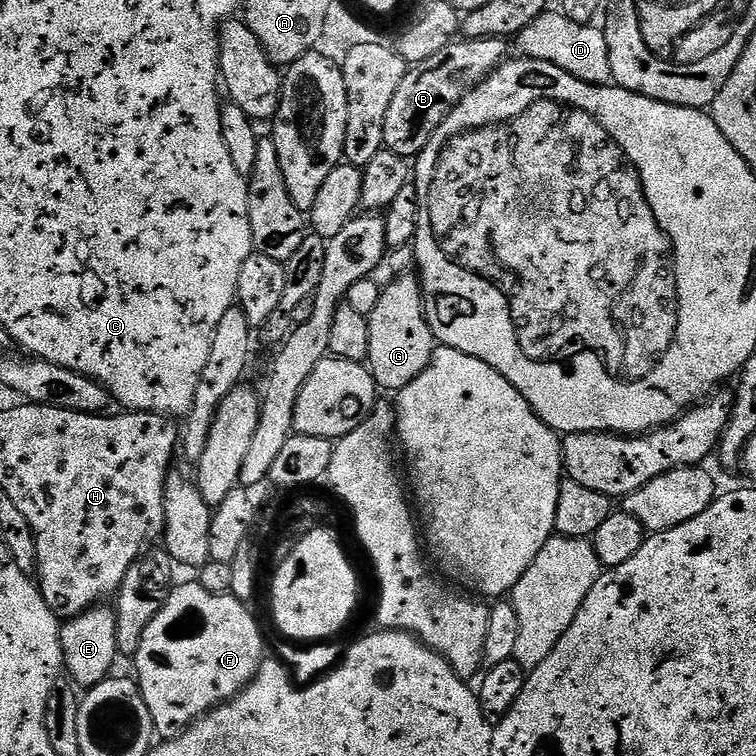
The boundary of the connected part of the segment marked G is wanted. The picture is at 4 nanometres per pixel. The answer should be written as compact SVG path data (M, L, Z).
M415 275L400 276L389 284L385 283L378 306L374 306L367 318L370 350L366 367L376 380L377 389L399 393L401 388L414 382L422 370L426 370L432 353L438 347L432 327L428 325L428 315L424 312L424 291L420 289L419 279Z

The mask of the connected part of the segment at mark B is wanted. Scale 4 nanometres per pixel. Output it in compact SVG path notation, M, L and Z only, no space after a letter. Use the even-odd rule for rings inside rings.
M456 38L445 48L438 50L438 54L426 58L421 64L411 65L406 78L402 78L402 86L398 86L394 99L386 109L385 149L405 158L419 156L426 142L430 142L434 130L442 126L453 106L504 63L509 55L506 45L504 40L490 38Z

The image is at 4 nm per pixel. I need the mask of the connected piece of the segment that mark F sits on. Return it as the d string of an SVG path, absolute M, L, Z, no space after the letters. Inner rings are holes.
M198 582L177 583L168 593L168 601L162 606L162 610L158 610L158 614L154 614L154 622L146 626L146 634L142 634L142 642L134 657L135 679L146 702L146 710L150 710L152 727L159 735L161 732L161 737L168 738L183 732L217 704L233 700L255 678L266 653L260 624L252 617L248 607L245 601L238 600L231 594L210 594L210 590L206 590Z

